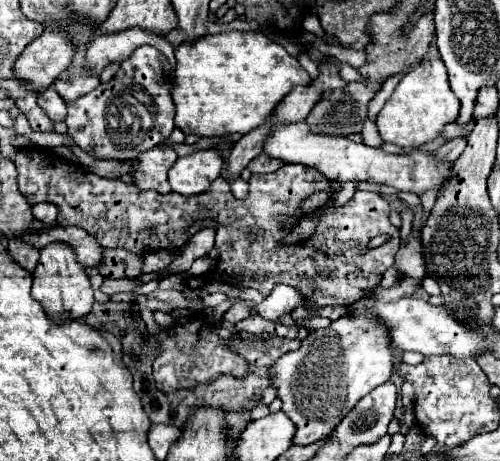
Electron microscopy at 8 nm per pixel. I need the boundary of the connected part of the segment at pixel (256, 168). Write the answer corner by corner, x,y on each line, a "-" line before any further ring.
260,154
260,156
256,156
250,164
248,164
248,170
250,172
256,172
256,174
266,174
266,172
276,172
278,168
282,166
282,162
280,160
272,160
272,158
268,158
266,154

